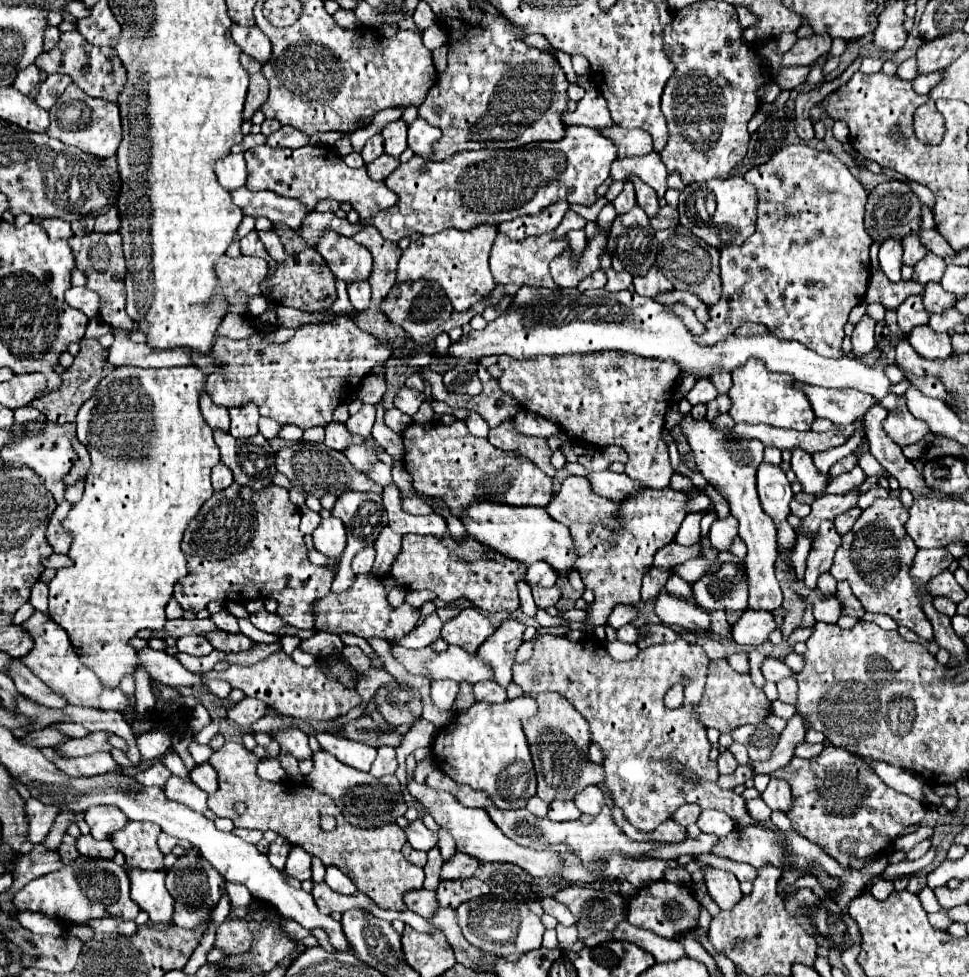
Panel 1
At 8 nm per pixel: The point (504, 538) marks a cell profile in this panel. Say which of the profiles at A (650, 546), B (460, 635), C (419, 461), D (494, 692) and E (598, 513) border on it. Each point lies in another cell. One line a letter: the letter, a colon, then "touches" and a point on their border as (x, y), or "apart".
A: touches (574, 546)
B: apart
C: touches (500, 502)
D: apart
E: touches (554, 519)

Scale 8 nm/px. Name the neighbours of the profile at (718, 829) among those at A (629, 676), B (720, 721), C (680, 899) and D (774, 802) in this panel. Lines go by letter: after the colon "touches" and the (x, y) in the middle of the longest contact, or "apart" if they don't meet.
A: touches (722, 812)
B: apart
C: apart
D: apart

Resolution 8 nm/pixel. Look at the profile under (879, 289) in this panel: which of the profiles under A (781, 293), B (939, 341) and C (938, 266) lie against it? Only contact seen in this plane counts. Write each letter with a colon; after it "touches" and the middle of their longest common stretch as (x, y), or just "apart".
A: touches (867, 288)
B: apart
C: touches (917, 282)

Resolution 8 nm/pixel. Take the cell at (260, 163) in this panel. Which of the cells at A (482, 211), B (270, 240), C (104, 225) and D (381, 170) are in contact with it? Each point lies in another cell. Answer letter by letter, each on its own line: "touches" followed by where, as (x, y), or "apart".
A: touches (387, 208)
B: apart
C: apart
D: touches (370, 176)

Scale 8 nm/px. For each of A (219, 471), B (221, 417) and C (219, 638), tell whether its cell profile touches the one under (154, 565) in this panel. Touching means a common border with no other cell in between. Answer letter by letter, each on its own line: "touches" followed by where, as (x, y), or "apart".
A: touches (211, 476)
B: touches (202, 413)
C: apart

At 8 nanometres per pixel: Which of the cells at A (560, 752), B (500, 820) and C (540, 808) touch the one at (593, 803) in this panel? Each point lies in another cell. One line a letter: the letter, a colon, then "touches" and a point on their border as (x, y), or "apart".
A: touches (583, 790)
B: touches (590, 815)
C: apart

